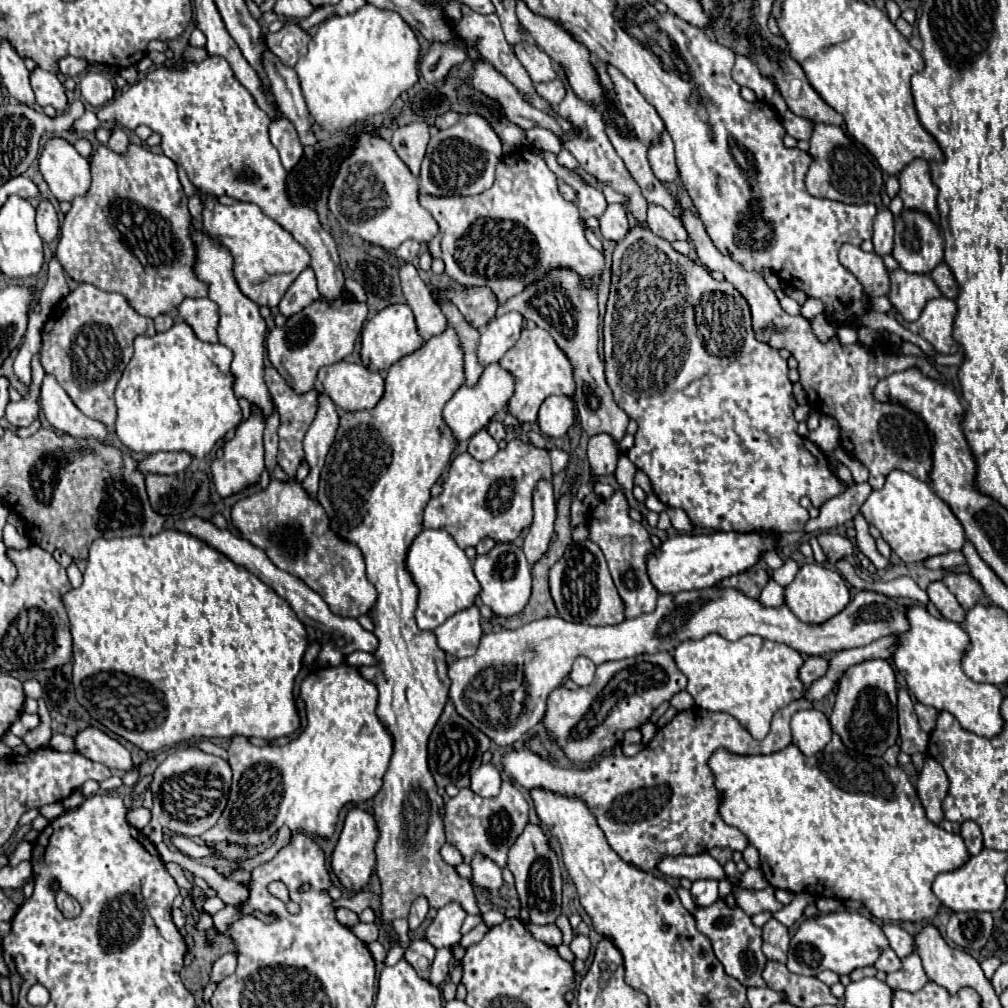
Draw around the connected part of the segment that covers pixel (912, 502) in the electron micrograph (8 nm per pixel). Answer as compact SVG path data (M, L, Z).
M892 470L886 476L886 484L880 490L872 490L868 500L860 506L860 514L880 530L882 538L906 564L918 564L926 556L962 550L966 542L964 528L948 504L942 502L926 482L904 470Z

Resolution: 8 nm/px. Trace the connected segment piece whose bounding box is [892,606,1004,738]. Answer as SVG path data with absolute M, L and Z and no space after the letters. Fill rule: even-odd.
M906 606L904 614L908 616L908 632L896 634L896 650L894 650L894 666L904 674L910 692L918 702L932 706L936 710L946 710L958 718L958 722L978 734L992 738L1000 734L1004 720L1000 716L1002 692L994 684L980 684L970 680L962 668L960 660L968 648L968 634L956 622L946 618L932 616L926 606ZM900 640L900 646L898 646Z

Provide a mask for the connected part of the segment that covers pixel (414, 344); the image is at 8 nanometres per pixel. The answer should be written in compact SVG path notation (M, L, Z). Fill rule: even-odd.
M390 304L388 308L380 310L374 318L370 318L368 324L364 326L360 356L362 356L364 366L368 366L374 372L382 372L382 370L388 370L402 356L418 350L422 344L424 344L424 340L416 330L416 322L414 322L414 314L412 314L410 306Z

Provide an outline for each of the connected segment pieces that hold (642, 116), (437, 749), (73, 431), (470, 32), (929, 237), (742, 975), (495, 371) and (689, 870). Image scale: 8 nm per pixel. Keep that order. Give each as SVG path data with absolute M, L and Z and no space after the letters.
M606 64L606 72L614 86L616 104L624 112L626 120L632 124L634 134L644 144L656 142L656 138L664 130L664 122L658 116L656 108L644 100L644 96L638 92L638 88L618 68Z
M452 702L444 706L444 712L430 736L428 742L428 768L438 784L438 788L446 788L448 784L454 784L456 788L470 786L470 776L480 768L482 764L482 754L490 748L490 738L474 728L468 720L456 714L452 708Z
M44 376L40 398L42 412L52 428L56 428L58 432L66 432L74 438L96 438L102 444L106 444L108 428L98 420L84 416L54 376Z
M462 8L462 12L464 12L464 18L456 24L456 34L458 36L462 36L464 40L476 40L476 44L474 44L474 48L482 54L482 58L486 58L488 62L492 62L494 64L494 68L498 70L498 72L502 72L536 108L540 108L540 110L544 110L544 112L550 112L552 116L556 116L556 120L560 122L560 126L564 128L564 130L570 130L572 126L564 120L564 118L560 118L554 110L552 110L552 106L544 100L544 98L540 98L536 92L534 92L534 86L532 86L532 82L530 82L530 76L528 76L528 72L524 70L524 66L518 62L518 58L514 56L514 52L512 52L512 46L506 42L506 38L504 38L504 32L502 32L502 28L500 28L500 20L498 20L498 16L496 14L488 14L488 16L482 16L482 14L476 14L476 12L472 12L470 8Z
M904 208L894 220L894 230L896 234L894 234L892 256L906 272L930 272L936 264L944 260L944 240L940 228L928 214Z
M718 900L708 908L698 908L694 916L698 930L712 940L714 954L722 962L726 974L734 976L744 986L766 986L760 976L766 964L766 956L762 952L762 930L752 924L748 914L744 914L740 908L730 908L728 904Z
M500 364L486 366L484 374L480 376L480 380L478 380L478 384L474 388L460 386L458 392L444 406L444 412L442 412L444 424L450 428L452 438L456 440L456 444L462 444L462 442L470 440L478 430L486 428L486 424L492 420L492 416L506 406L512 392L514 392L514 376L510 372L506 372L506 370L502 370Z
M702 852L702 854L696 854L696 856L664 858L658 864L658 870L664 876L688 878L692 882L696 882L696 880L722 880L722 878L726 878L732 886L738 886L738 878L726 876L724 868L708 852Z

